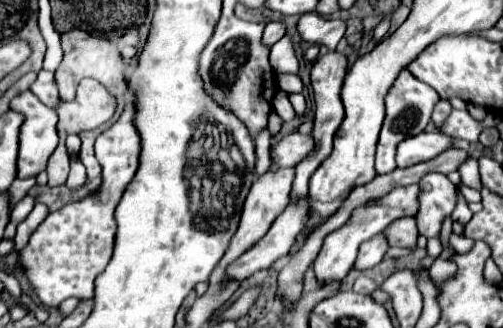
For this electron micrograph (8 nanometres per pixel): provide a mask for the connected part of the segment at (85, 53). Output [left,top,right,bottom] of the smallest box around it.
[55,29,127,111]

